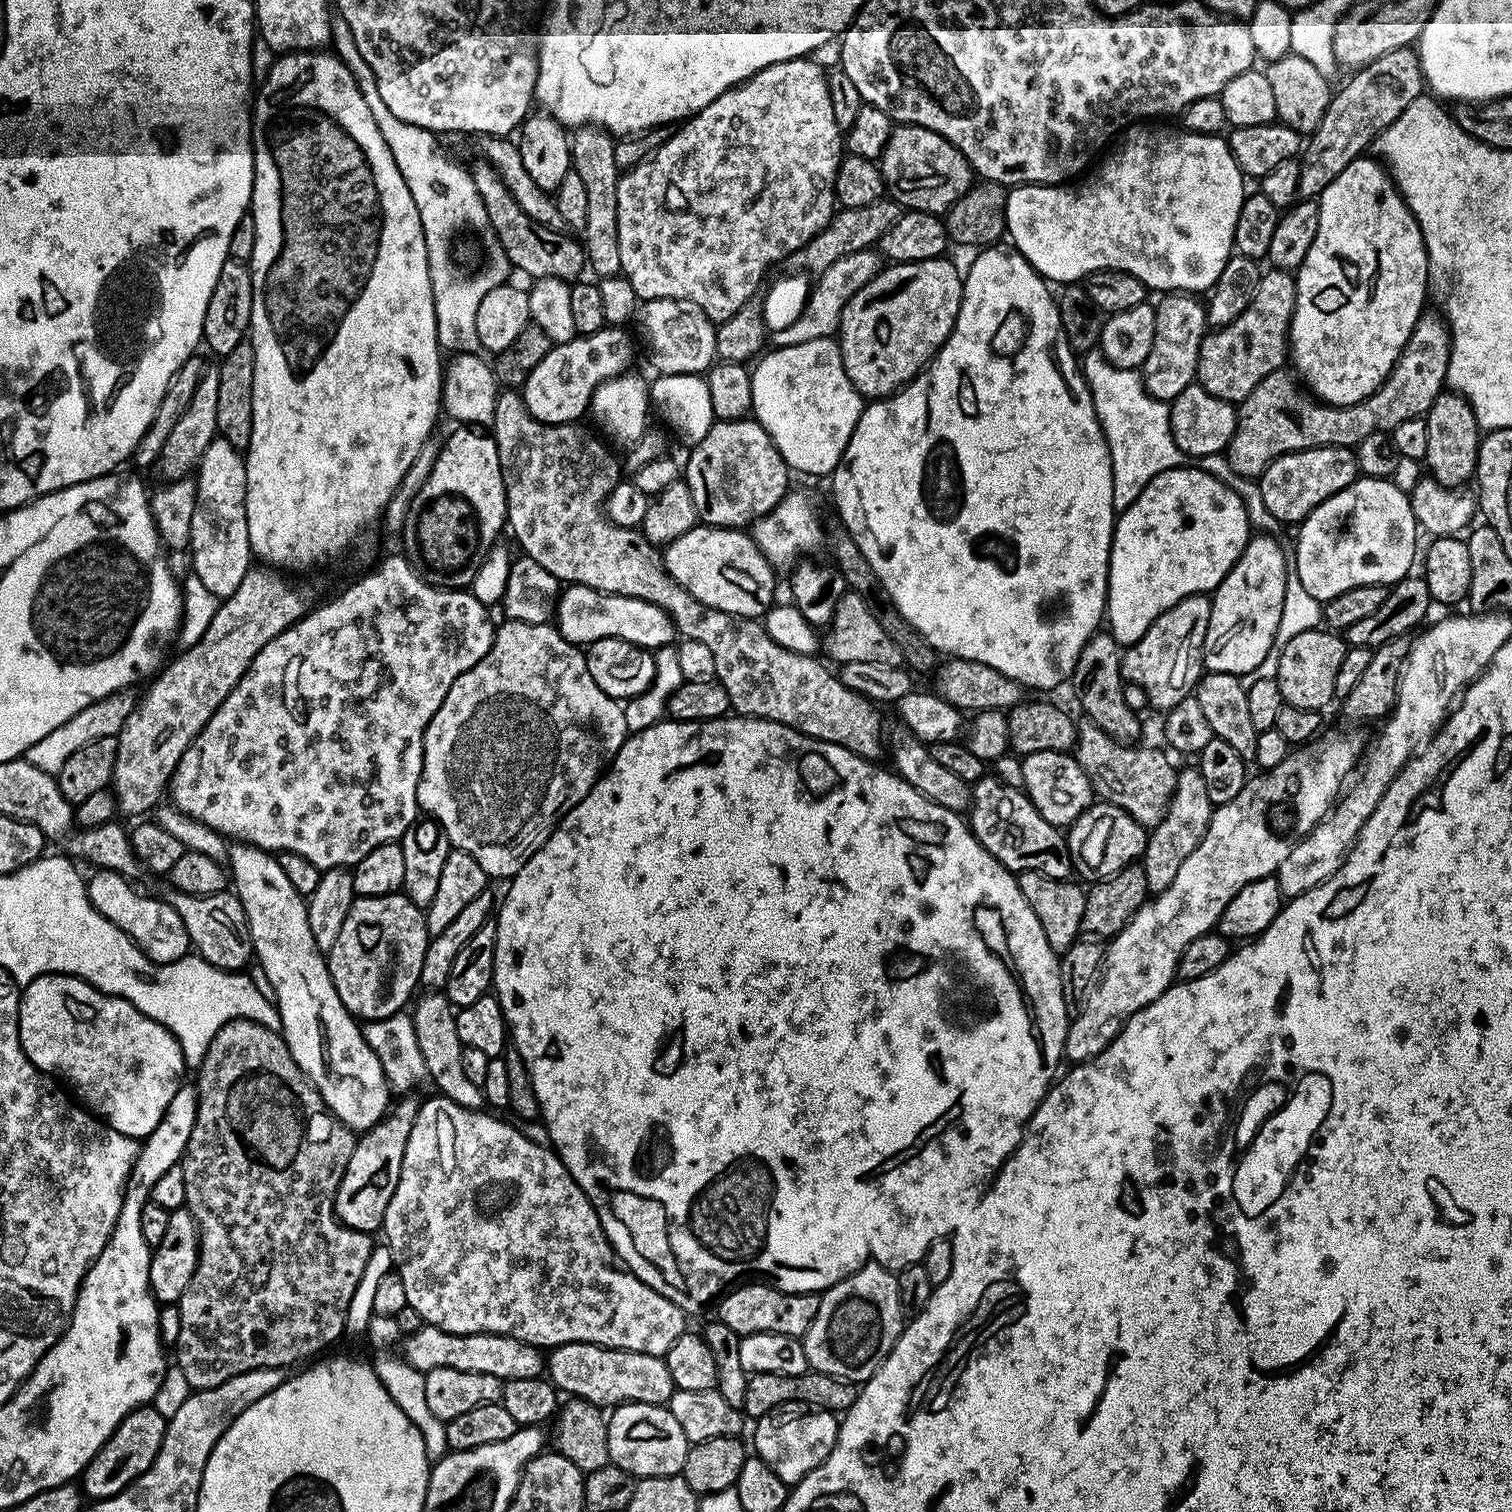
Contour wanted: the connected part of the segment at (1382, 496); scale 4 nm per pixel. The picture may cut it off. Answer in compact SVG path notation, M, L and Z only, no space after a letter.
M1369 476L1358 478L1350 486L1346 486L1346 490L1342 490L1338 494L1334 494L1330 498L1326 498L1326 502L1322 502L1318 507L1304 519L1299 525L1300 537L1296 540L1296 560L1294 556L1294 570L1298 574L1298 578L1302 582L1302 586L1306 586L1309 594L1314 594L1314 598L1318 601L1326 601L1334 598L1338 594L1342 594L1342 590L1354 590L1354 586L1366 586L1367 584L1387 584L1389 586L1398 580L1404 579L1413 571L1412 563L1417 563L1418 552L1416 556L1416 532L1418 533L1418 525L1414 514L1412 513L1412 502L1407 491L1404 492L1398 485L1392 484L1391 479L1375 480Z

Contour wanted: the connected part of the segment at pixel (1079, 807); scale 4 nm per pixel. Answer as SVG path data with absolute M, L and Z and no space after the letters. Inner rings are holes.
M1038 750L1034 754L1023 757L1022 791L1030 798L1030 802L1056 828L1067 829L1083 812L1094 803L1094 793L1090 778L1086 778L1086 770L1077 762L1075 755L1054 750Z

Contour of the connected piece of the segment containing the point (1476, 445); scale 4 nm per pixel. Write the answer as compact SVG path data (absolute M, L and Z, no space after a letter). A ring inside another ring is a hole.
M1445 390L1434 398L1428 415L1424 417L1427 431L1426 454L1423 463L1428 464L1431 479L1447 488L1464 488L1467 480L1477 475L1480 463L1482 426L1474 418L1474 410L1466 398L1456 392Z

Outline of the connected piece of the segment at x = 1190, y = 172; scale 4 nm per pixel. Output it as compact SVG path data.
M1137 122L1124 129L1119 137L1120 145L1113 147L1099 161L1100 169L1089 180L1081 179L1081 184L1073 183L1071 186L1057 186L1054 184L1021 184L1013 187L1008 194L1006 202L1006 232L1014 245L1015 251L1021 252L1033 268L1044 277L1045 281L1057 280L1057 285L1063 286L1073 282L1083 281L1094 272L1125 272L1138 278L1145 289L1156 291L1156 294L1170 292L1191 292L1193 294L1207 293L1218 282L1218 274L1222 274L1222 266L1226 266L1229 256L1233 255L1233 240L1235 238L1235 224L1238 222L1239 211L1242 210L1246 197L1244 183L1246 177L1240 167L1234 162L1232 151L1228 149L1227 139L1223 135L1203 136L1186 132L1179 127L1155 128L1152 122Z

